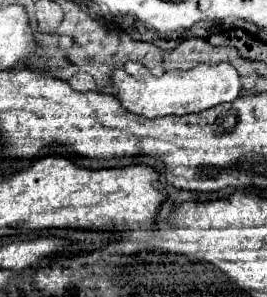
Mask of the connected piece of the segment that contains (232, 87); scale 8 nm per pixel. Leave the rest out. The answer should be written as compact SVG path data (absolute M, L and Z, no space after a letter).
M196 65L188 71L166 71L154 75L150 69L142 67L138 75L126 75L124 69L114 71L112 87L116 87L116 97L134 115L142 117L164 117L164 115L190 115L204 109L216 107L220 103L230 103L240 93L240 75L232 65Z

